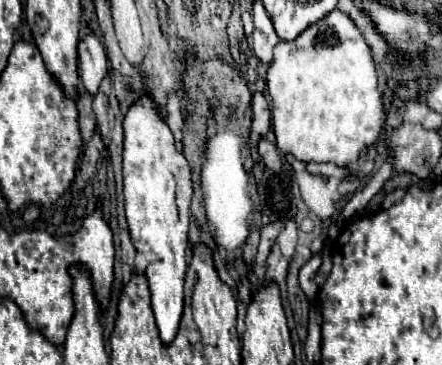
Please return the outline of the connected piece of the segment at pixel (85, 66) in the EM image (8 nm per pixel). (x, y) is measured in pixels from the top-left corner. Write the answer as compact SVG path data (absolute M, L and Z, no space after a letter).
M93 34L79 42L79 72L83 86L91 94L97 94L97 88L107 74L107 56L101 42Z

